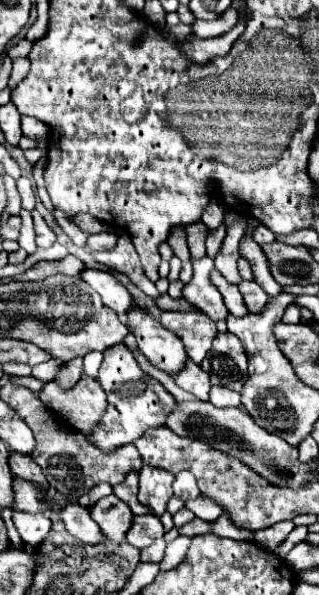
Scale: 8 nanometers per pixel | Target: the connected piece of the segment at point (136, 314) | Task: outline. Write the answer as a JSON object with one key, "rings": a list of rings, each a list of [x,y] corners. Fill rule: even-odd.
{"rings":[[[135,303],[127,311],[127,327],[135,335],[139,351],[161,371],[175,373],[183,367],[187,353],[183,351],[183,343],[175,333],[167,331],[161,323],[157,323],[147,311],[137,307]]]}

